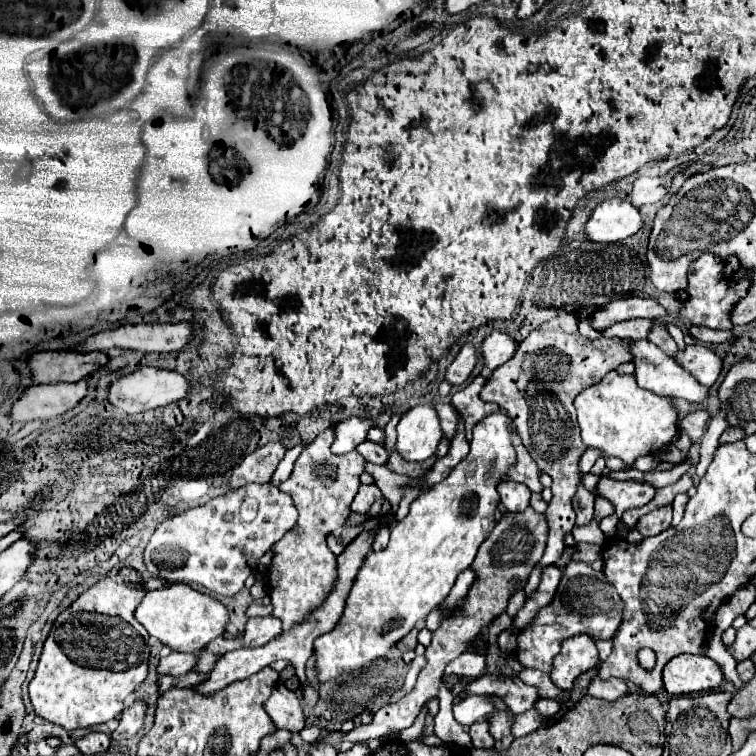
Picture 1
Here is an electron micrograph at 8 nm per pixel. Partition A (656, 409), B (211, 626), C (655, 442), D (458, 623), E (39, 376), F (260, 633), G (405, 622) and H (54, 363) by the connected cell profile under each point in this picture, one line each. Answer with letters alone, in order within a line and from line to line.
A C
B
D
E H
F
G

